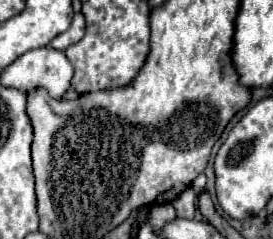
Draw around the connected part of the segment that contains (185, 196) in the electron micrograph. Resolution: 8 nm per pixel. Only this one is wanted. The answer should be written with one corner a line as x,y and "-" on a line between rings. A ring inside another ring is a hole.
187,188
183,194
179,194
179,196
171,202
171,206
175,208
175,212
177,212
179,218
191,220
191,218
195,216
195,198
197,198
197,194
195,194
191,188

